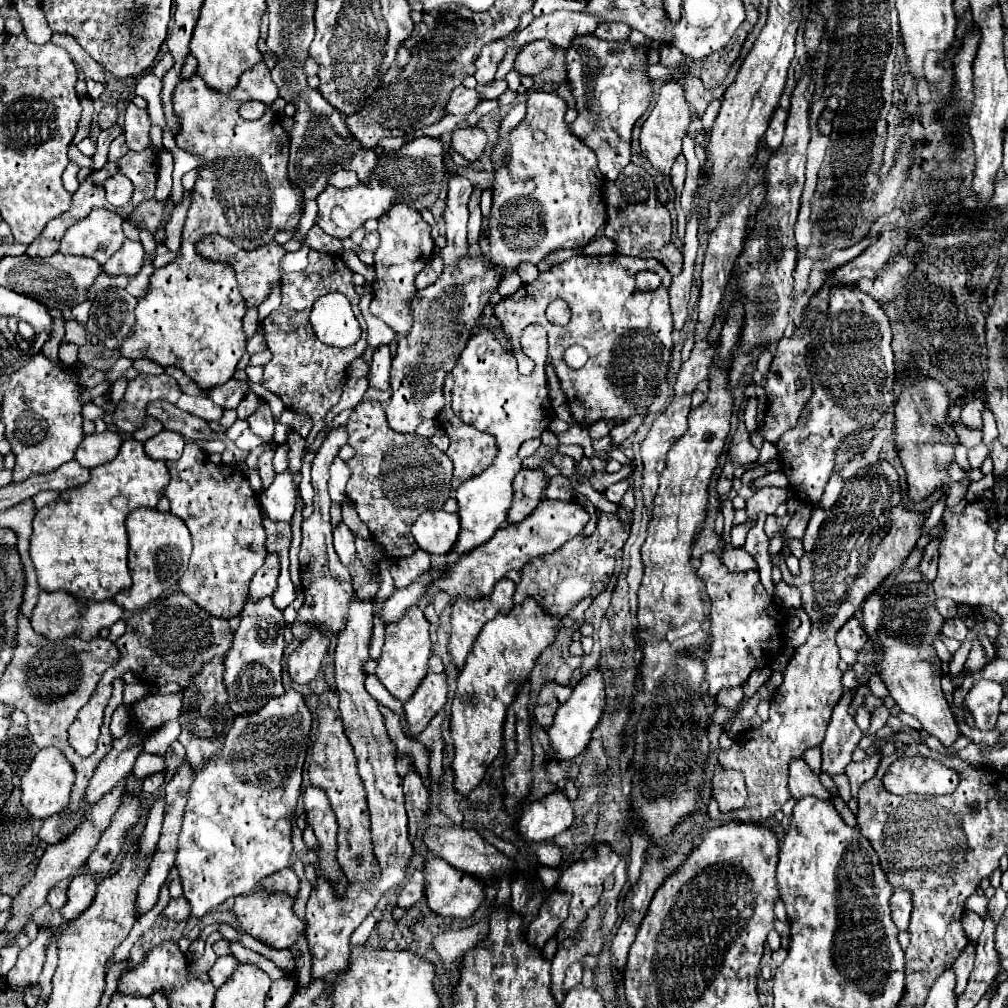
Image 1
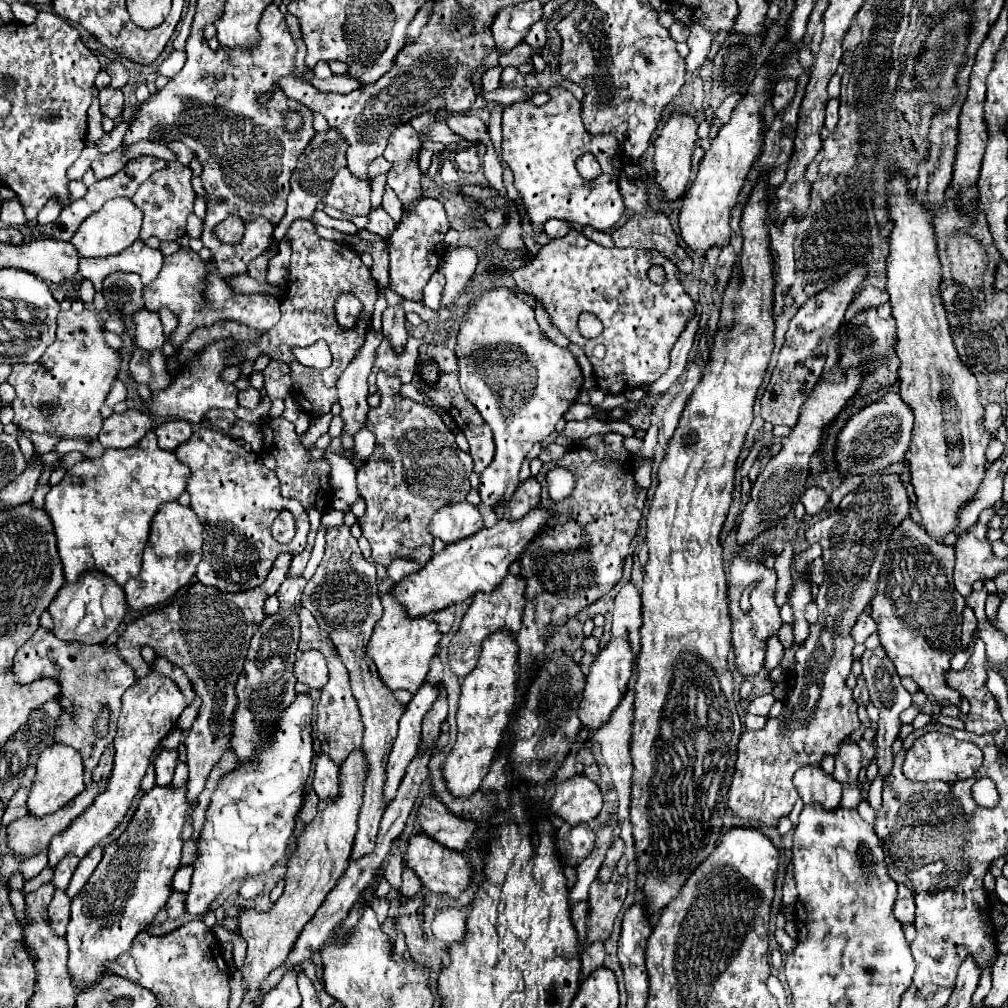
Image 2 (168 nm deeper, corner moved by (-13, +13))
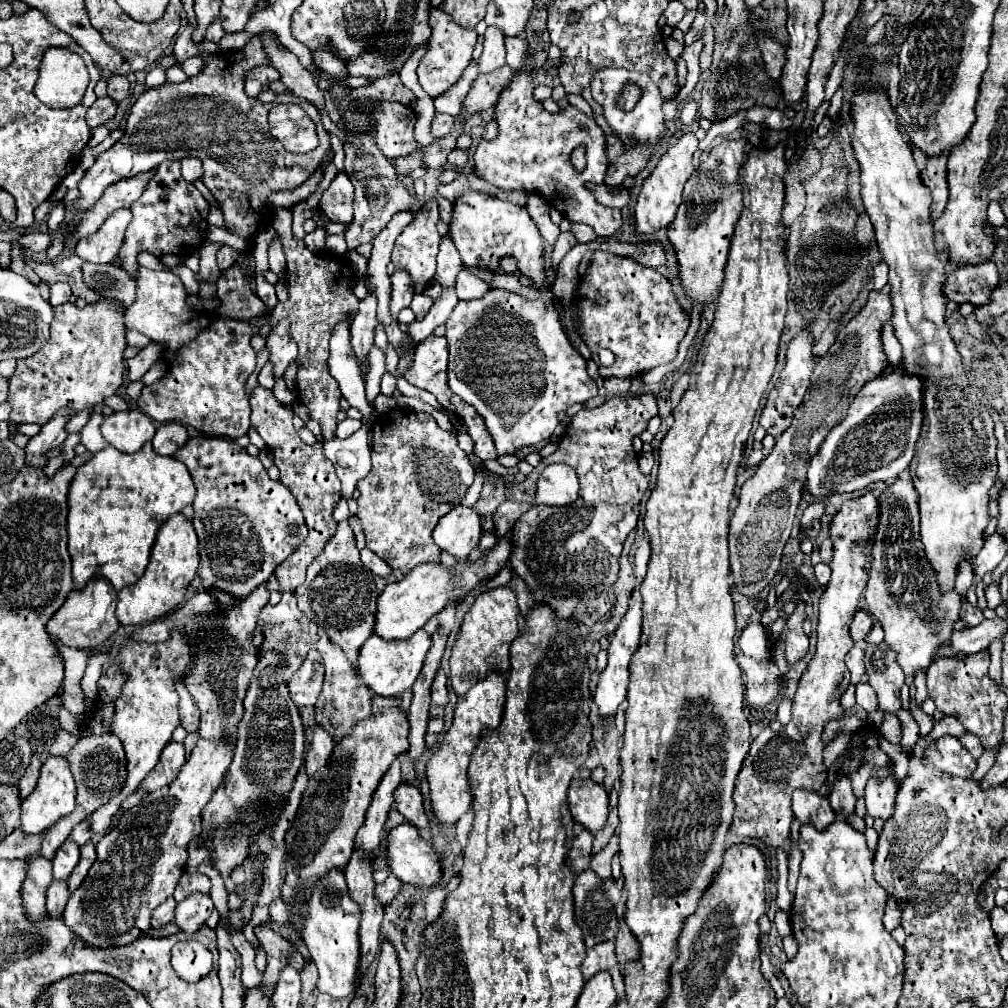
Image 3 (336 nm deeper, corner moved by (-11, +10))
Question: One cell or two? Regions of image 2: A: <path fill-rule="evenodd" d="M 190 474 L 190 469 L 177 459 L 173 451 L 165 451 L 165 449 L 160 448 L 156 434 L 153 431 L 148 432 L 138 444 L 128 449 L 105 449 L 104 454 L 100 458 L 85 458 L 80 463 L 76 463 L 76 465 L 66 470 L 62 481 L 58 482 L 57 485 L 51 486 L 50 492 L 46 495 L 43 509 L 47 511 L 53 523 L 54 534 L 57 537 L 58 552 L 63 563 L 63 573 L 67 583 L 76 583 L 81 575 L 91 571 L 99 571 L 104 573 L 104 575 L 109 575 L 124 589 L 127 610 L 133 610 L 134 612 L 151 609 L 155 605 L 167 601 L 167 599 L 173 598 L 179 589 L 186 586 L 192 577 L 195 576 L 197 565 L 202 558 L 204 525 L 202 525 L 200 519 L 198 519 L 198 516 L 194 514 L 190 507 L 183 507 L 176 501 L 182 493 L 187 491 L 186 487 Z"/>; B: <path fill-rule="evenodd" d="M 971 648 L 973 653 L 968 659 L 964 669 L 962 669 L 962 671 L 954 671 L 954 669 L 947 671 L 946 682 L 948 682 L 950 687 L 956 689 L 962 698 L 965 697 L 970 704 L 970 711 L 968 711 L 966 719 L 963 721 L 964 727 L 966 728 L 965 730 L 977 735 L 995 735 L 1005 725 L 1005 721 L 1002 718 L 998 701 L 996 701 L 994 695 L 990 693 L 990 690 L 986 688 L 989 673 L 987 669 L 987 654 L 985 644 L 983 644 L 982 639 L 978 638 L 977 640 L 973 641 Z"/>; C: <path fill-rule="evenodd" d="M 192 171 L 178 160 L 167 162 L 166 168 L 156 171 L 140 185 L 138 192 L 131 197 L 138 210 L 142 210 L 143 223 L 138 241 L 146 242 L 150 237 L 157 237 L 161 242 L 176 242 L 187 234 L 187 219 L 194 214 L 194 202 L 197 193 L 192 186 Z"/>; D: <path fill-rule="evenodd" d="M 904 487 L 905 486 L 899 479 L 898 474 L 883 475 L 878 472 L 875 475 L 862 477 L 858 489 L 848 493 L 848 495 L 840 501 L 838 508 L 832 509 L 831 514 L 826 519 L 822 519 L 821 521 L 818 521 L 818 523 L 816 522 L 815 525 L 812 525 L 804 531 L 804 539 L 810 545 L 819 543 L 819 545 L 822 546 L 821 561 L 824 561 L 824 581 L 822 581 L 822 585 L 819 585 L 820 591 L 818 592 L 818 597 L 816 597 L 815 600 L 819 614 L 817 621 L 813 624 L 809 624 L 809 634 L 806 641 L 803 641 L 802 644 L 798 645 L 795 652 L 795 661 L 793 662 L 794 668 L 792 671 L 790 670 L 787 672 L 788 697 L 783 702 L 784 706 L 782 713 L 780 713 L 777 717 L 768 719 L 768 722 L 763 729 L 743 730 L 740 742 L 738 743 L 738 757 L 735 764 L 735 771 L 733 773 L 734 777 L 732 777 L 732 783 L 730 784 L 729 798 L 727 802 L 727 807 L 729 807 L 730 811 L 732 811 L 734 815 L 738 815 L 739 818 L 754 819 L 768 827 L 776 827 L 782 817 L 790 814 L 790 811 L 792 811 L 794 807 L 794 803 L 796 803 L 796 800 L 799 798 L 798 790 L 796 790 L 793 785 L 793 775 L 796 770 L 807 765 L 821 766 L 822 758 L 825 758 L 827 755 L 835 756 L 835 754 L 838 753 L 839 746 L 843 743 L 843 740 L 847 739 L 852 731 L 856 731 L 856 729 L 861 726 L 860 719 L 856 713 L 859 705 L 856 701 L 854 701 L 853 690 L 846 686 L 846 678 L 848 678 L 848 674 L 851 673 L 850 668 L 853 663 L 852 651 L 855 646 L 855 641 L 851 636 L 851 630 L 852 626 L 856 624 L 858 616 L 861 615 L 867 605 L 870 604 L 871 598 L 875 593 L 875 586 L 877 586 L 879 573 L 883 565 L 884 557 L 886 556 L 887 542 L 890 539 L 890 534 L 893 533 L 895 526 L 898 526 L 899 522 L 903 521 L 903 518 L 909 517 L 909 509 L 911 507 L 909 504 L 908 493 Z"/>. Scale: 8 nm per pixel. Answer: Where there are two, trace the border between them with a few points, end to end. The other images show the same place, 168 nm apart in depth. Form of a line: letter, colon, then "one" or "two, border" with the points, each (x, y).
A: two, border (175, 501), (163, 503), (155, 512), (142, 552), (139, 573), (123, 586)
B: one
C: one
D: one

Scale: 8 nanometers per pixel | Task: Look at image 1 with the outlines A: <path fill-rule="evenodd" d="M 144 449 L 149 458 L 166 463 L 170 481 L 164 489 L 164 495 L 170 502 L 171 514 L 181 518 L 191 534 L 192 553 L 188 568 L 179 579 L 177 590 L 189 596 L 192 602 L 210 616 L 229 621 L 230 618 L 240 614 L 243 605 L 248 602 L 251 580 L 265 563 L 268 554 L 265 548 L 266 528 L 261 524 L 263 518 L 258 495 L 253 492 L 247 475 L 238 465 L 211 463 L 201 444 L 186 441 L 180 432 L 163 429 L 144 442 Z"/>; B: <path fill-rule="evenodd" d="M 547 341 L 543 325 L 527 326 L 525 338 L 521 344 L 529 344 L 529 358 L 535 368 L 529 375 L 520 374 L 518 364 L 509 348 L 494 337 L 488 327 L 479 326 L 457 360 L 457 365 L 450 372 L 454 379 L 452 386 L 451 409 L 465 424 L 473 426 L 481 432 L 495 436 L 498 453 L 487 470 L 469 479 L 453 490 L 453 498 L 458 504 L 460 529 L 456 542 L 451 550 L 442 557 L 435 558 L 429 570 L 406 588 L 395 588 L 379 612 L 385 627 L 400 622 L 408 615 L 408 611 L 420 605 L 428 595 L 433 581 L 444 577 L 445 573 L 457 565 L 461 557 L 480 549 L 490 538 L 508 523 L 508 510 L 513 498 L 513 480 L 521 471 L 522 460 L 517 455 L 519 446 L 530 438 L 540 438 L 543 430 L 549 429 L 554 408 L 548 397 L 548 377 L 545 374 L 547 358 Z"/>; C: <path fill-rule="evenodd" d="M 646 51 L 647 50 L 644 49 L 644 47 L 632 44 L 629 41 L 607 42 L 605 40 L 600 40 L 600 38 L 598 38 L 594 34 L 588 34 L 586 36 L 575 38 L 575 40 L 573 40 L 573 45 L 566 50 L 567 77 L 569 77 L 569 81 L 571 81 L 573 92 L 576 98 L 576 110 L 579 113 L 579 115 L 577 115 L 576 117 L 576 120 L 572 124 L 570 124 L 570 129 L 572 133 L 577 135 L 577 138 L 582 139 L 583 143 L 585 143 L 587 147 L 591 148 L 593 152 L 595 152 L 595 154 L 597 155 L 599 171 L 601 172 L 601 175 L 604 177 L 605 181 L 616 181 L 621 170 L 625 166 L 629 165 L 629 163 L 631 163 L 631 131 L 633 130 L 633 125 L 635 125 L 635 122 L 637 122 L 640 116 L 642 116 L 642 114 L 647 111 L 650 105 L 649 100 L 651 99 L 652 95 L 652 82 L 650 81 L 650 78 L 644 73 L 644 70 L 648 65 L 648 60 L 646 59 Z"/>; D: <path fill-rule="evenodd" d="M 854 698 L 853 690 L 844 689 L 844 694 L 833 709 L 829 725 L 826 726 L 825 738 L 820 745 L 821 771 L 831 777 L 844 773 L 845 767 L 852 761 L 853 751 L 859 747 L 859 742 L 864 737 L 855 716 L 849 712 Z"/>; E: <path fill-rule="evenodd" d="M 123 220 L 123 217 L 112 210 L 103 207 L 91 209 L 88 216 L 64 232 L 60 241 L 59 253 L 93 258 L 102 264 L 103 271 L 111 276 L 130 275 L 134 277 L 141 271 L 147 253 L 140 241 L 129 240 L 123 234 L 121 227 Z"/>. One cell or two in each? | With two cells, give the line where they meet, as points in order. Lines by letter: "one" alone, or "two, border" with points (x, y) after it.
A: two, border (186, 441), (181, 455), (176, 459), (165, 462)
B: one
C: one
D: one
E: two, border (126, 238), (114, 252), (102, 265)

